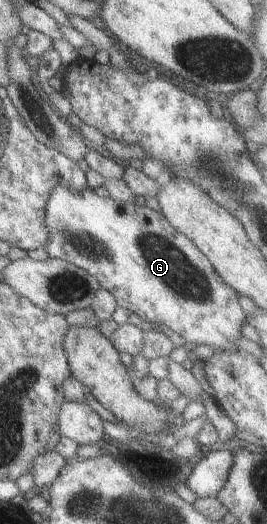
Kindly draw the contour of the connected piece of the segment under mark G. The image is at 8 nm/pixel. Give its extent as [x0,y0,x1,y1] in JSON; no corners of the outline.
[43,185,245,353]

